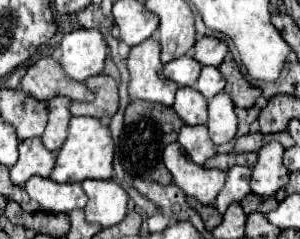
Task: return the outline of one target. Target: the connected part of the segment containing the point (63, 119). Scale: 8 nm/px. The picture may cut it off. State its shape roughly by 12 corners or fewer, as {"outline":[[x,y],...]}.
{"outline":[[54,98],[42,142],[48,150],[60,150],[68,136],[68,98]]}

